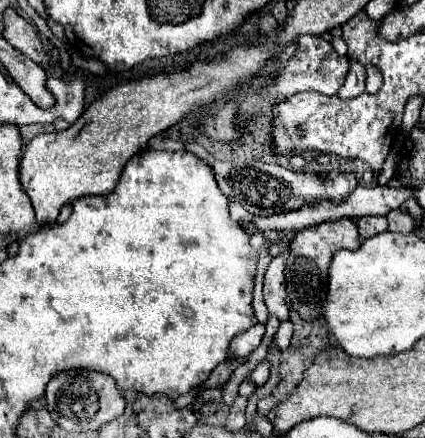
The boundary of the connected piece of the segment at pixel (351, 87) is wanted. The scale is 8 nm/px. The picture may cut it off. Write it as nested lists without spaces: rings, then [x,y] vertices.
[[[350,60],[350,70],[346,76],[344,86],[338,90],[338,98],[356,98],[358,94],[364,92],[364,66],[358,60]]]

